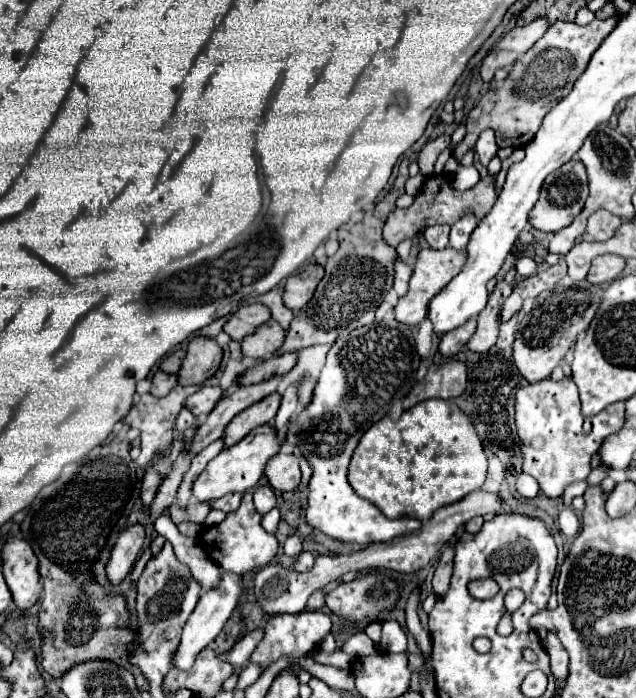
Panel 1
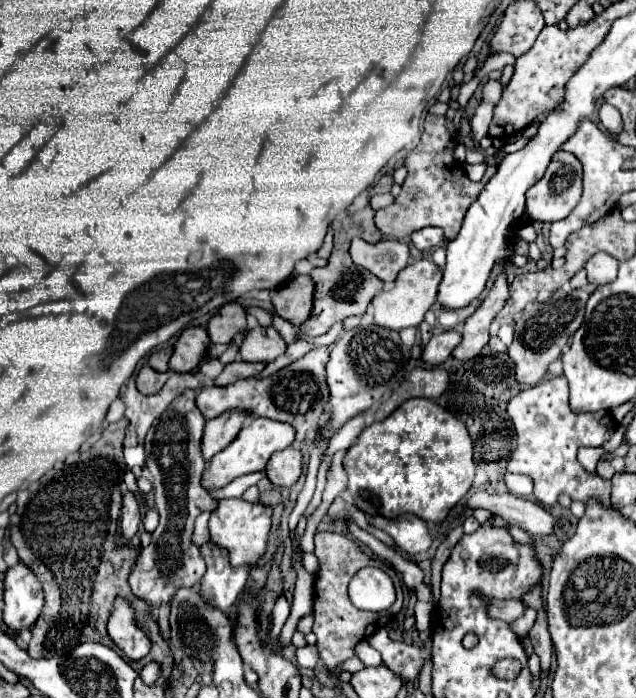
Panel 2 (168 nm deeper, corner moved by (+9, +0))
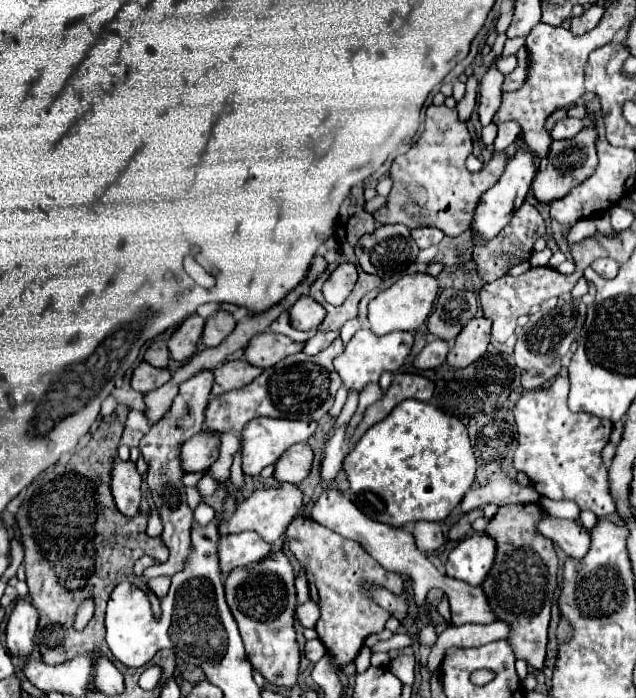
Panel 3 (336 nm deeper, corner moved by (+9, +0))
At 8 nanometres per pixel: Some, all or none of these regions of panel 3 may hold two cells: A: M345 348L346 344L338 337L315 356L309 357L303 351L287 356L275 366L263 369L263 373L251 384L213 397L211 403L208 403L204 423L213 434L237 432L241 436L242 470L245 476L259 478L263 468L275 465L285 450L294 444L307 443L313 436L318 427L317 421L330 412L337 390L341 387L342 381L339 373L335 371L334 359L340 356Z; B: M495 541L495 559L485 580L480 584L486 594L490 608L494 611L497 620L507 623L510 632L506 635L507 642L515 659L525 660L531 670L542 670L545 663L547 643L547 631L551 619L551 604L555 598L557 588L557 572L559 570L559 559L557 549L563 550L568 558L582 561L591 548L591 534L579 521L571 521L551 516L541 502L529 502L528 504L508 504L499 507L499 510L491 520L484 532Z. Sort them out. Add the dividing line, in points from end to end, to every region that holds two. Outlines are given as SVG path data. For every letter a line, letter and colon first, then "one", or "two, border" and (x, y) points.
A: two, border (316, 421), (259, 416), (252, 418), (239, 434)
B: two, border (546, 513), (538, 523), (537, 530), (548, 537), (557, 548)

